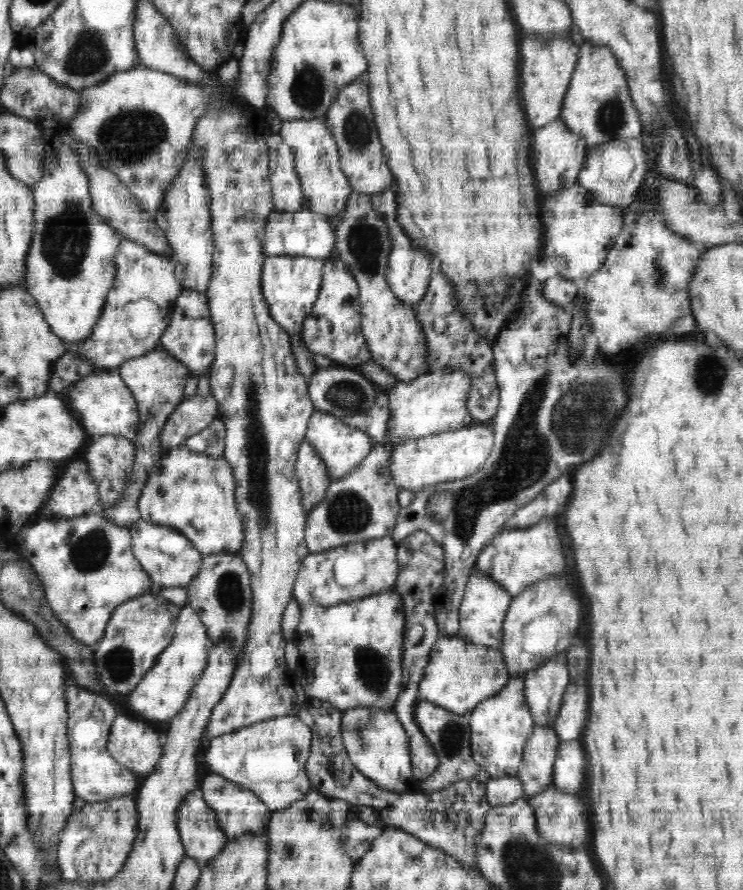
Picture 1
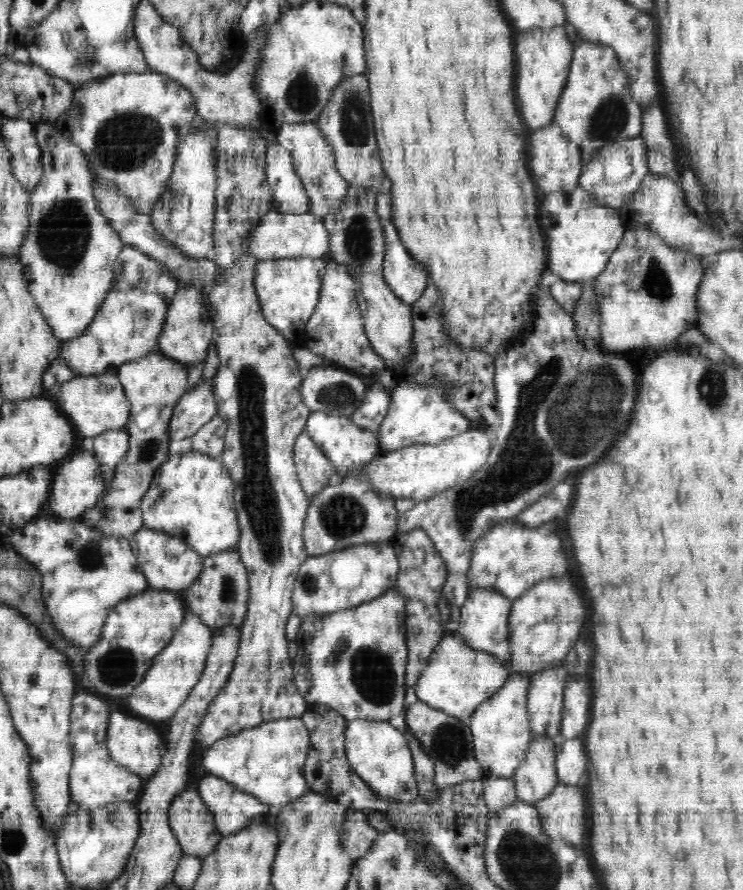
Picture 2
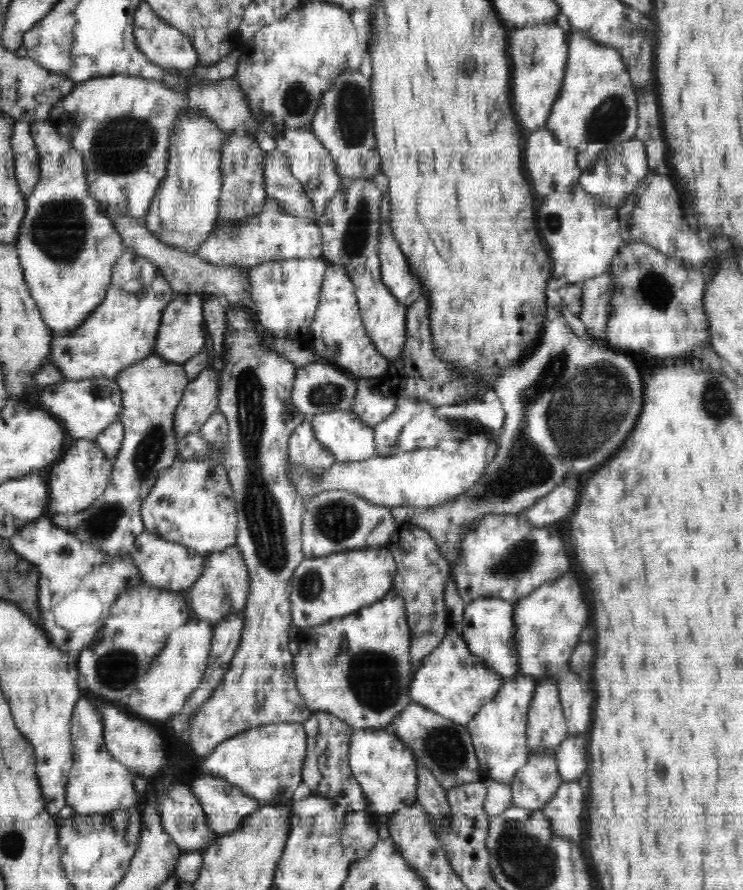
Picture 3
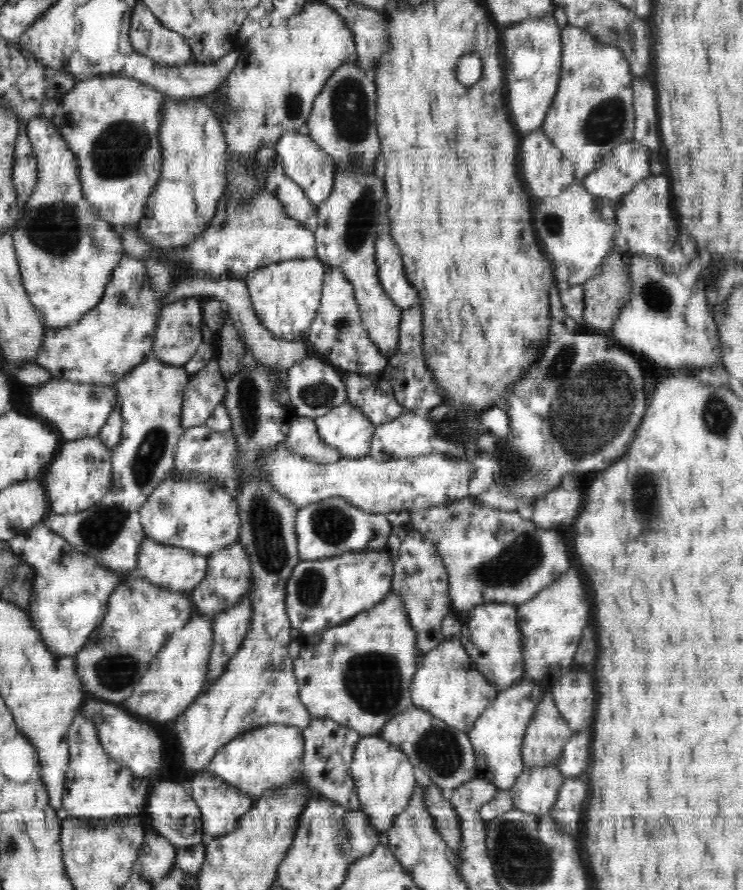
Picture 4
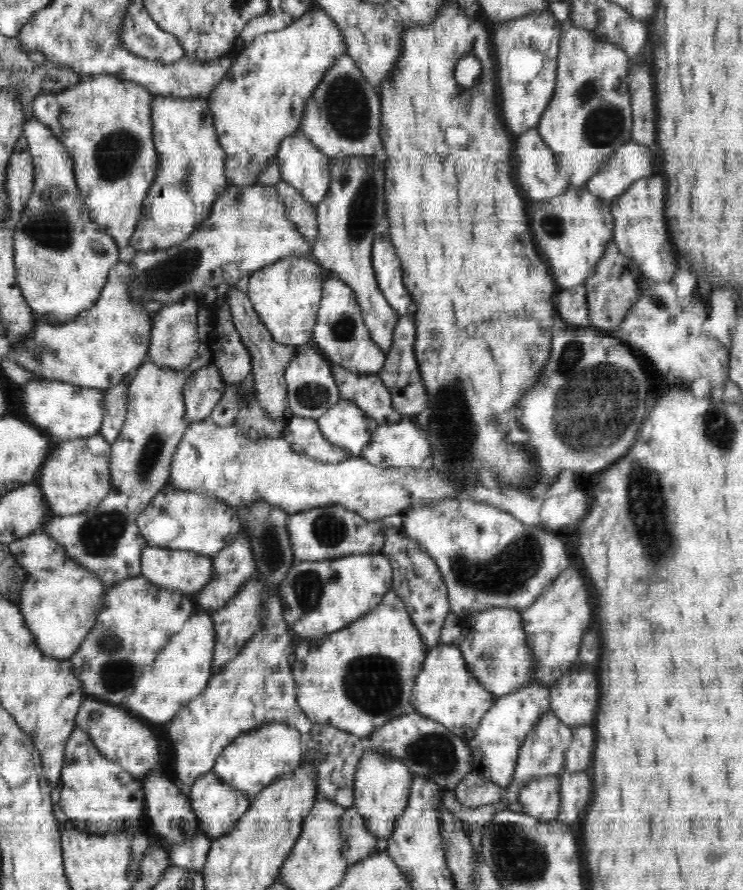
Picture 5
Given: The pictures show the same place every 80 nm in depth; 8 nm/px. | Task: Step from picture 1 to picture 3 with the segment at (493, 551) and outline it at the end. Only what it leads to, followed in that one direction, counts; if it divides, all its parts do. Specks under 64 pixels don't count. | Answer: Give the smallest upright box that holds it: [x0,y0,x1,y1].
[449,513,570,604]

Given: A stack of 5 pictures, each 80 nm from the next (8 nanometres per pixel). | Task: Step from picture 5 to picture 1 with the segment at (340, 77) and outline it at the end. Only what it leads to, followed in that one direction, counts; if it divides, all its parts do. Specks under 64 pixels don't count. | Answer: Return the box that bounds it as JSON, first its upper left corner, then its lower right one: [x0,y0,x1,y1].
[324,78,393,195]

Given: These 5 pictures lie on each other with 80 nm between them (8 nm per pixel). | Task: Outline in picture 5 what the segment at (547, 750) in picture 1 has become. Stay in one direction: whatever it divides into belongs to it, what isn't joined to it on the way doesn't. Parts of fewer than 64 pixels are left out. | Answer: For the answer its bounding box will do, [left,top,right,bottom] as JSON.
[518,776,562,823]

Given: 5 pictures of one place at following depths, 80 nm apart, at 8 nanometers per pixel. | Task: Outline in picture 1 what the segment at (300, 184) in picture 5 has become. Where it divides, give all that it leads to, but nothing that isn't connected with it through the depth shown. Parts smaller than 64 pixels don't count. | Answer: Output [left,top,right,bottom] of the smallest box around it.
[279,118,353,217]

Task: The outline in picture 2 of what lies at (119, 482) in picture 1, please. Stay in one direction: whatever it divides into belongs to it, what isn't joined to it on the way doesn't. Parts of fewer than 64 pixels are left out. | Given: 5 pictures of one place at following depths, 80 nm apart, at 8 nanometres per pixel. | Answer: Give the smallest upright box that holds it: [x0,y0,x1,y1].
[88,429,129,490]

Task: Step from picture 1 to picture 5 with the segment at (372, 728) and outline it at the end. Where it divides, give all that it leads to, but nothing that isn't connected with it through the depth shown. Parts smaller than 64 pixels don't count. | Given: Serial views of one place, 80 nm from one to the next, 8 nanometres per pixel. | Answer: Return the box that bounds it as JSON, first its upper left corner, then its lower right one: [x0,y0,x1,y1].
[353,737,415,840]

